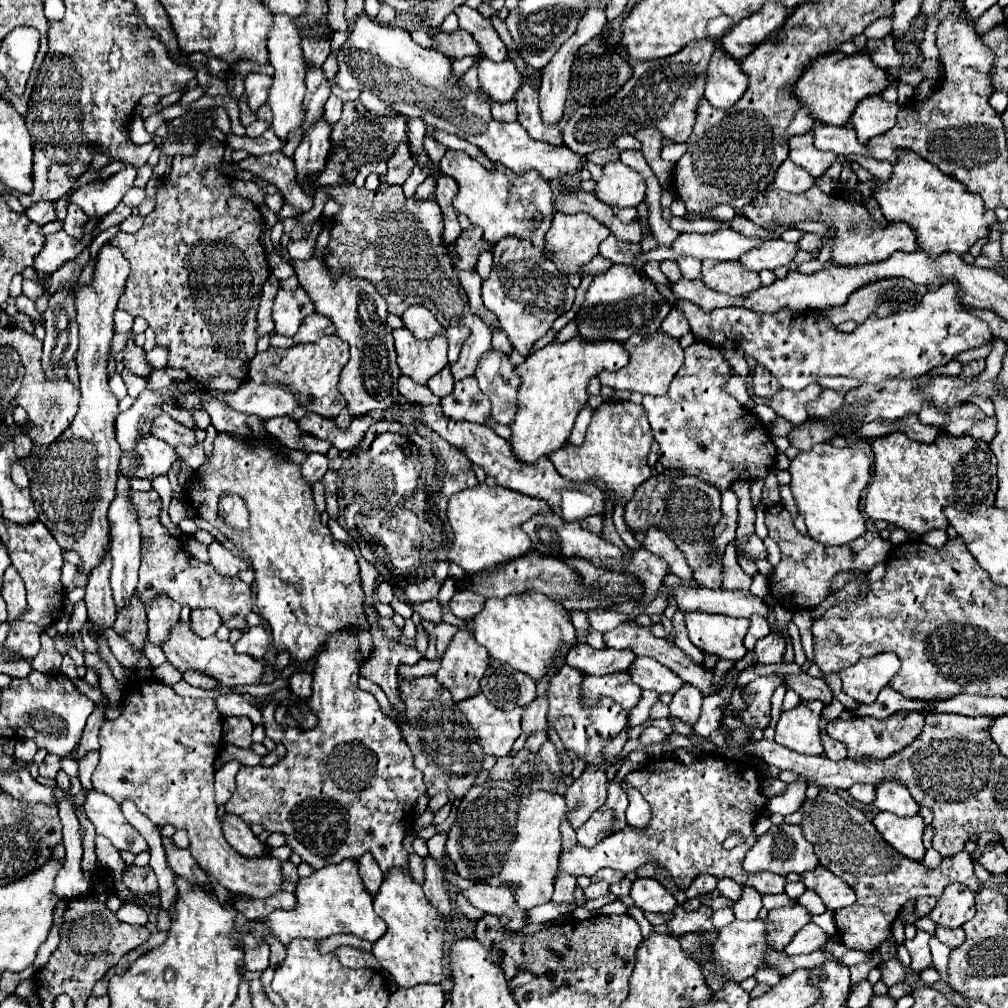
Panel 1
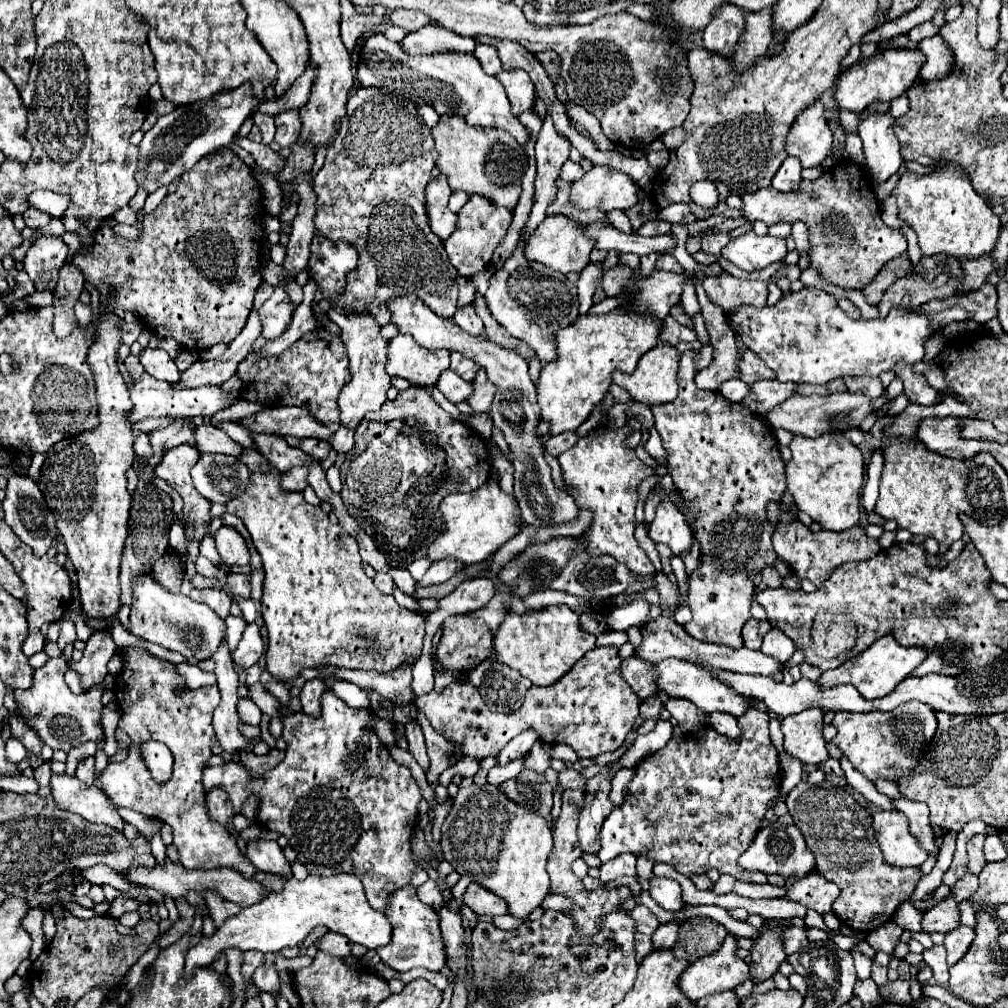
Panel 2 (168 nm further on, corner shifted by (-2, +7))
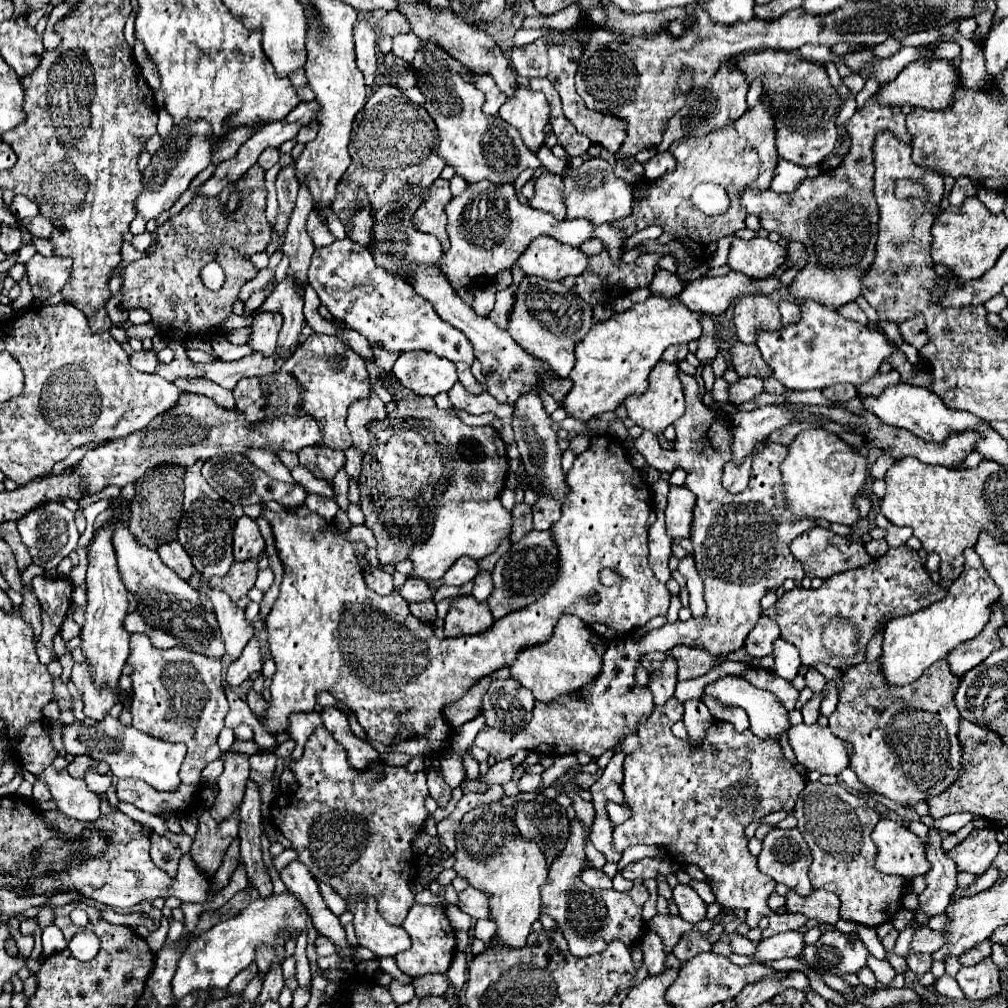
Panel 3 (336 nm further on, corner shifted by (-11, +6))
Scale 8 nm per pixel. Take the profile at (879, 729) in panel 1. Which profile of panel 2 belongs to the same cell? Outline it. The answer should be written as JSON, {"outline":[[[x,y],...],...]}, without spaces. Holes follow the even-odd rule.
{"outline":[[[909,701],[899,705],[889,713],[845,713],[839,711],[833,717],[833,727],[837,735],[833,743],[843,751],[851,765],[861,771],[867,779],[889,779],[895,781],[901,775],[911,775],[913,767],[921,757],[921,749],[935,735],[937,721],[935,709],[919,701]]]}

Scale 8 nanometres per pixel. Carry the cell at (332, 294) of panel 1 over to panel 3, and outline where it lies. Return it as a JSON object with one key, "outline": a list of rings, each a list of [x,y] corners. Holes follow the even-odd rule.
{"outline":[[[372,392],[370,400],[356,400],[350,408],[348,408],[348,420],[346,426],[352,434],[352,446],[364,456],[370,444],[370,436],[368,436],[368,426],[374,420],[384,420],[386,418],[386,408],[384,402]]]}

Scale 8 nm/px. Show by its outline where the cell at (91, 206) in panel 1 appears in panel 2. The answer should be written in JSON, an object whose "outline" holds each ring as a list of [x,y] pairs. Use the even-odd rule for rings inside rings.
{"outline":[[[35,191],[27,197],[27,201],[31,207],[43,209],[51,217],[61,217],[69,205],[69,197],[65,193],[53,193],[53,191]]]}

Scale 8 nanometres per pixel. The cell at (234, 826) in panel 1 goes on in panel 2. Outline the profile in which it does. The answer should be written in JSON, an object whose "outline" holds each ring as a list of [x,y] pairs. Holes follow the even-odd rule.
{"outline":[[[249,839],[247,841],[247,859],[259,869],[277,875],[291,875],[291,865],[285,861],[283,851],[277,841],[267,839]]]}

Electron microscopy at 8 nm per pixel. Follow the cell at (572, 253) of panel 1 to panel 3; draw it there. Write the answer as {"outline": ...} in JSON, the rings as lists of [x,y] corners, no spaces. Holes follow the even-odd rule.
{"outline":[[[540,236],[530,242],[516,264],[526,276],[562,280],[566,276],[580,276],[586,270],[588,256],[574,246],[560,244],[550,236]]]}

